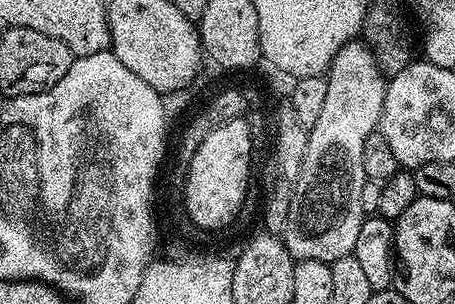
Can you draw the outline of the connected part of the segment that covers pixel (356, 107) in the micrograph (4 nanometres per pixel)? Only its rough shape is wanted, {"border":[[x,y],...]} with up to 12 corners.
{"border":[[362,40],[325,74],[281,234],[296,262],[352,256],[388,78]]}

